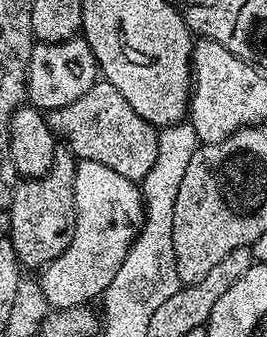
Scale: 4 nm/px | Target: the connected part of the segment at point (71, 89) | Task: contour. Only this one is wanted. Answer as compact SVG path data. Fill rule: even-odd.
M76 35L67 41L44 41L36 44L29 59L27 101L40 111L69 107L69 103L77 103L95 85L99 76L99 64L82 36Z

